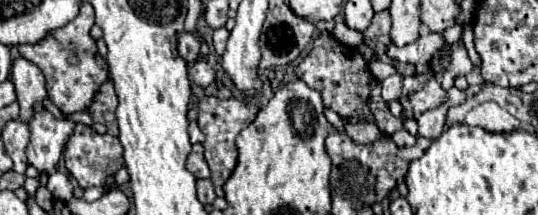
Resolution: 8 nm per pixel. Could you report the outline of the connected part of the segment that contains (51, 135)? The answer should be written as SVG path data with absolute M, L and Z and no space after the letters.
M39 111L29 121L31 141L27 145L27 159L37 171L55 169L65 143L73 133L75 121L69 117L55 119L49 111Z

